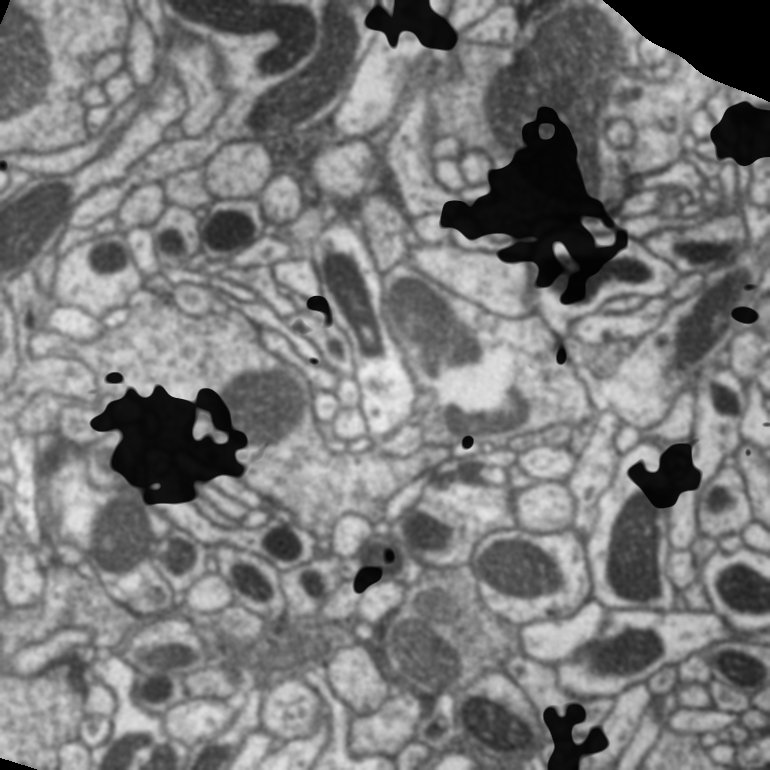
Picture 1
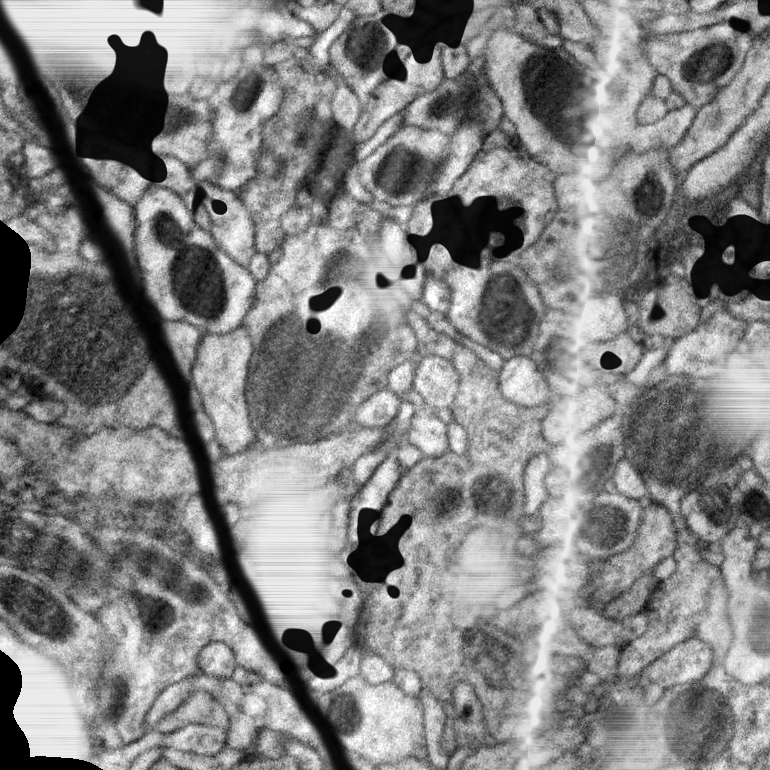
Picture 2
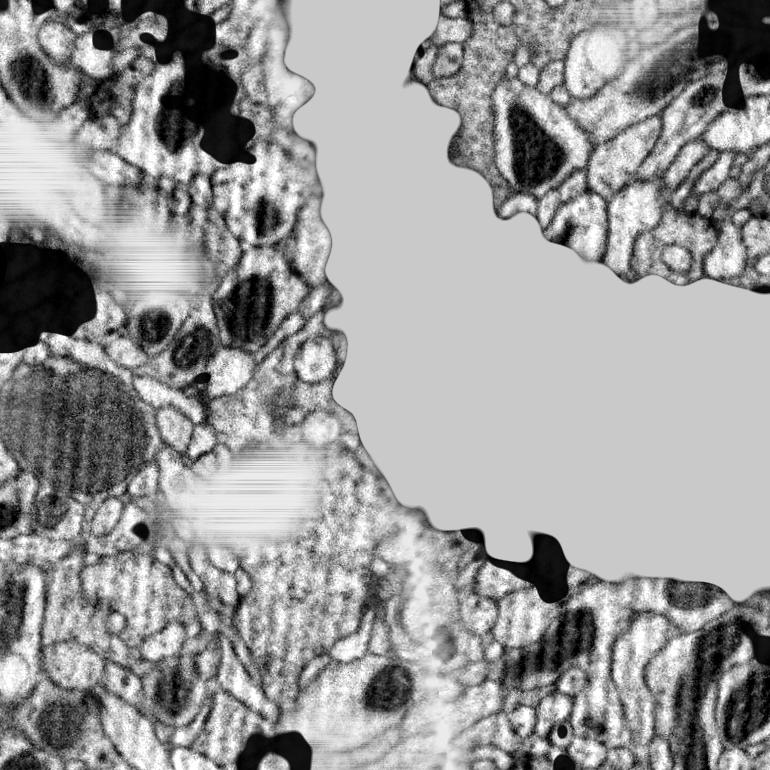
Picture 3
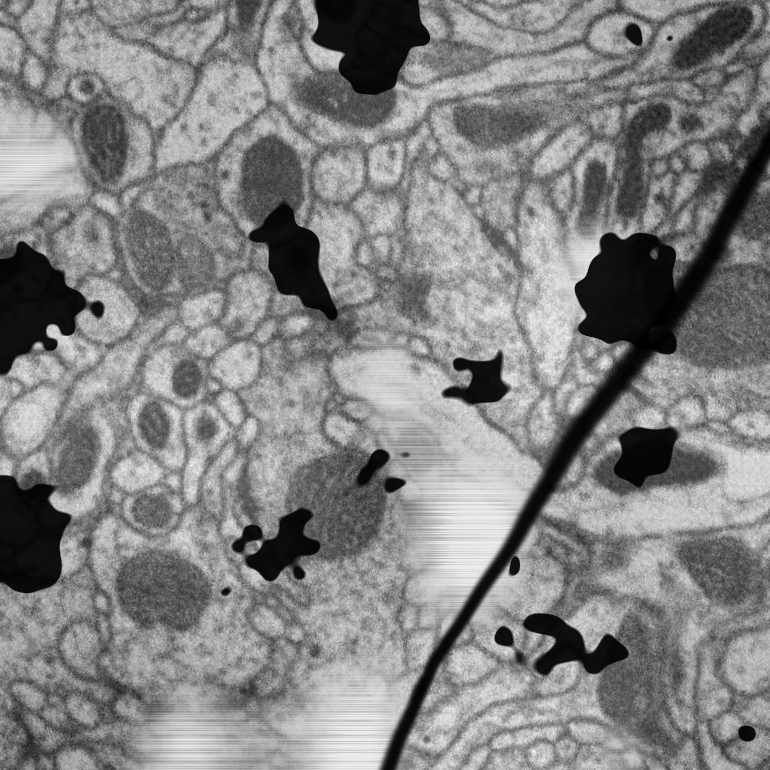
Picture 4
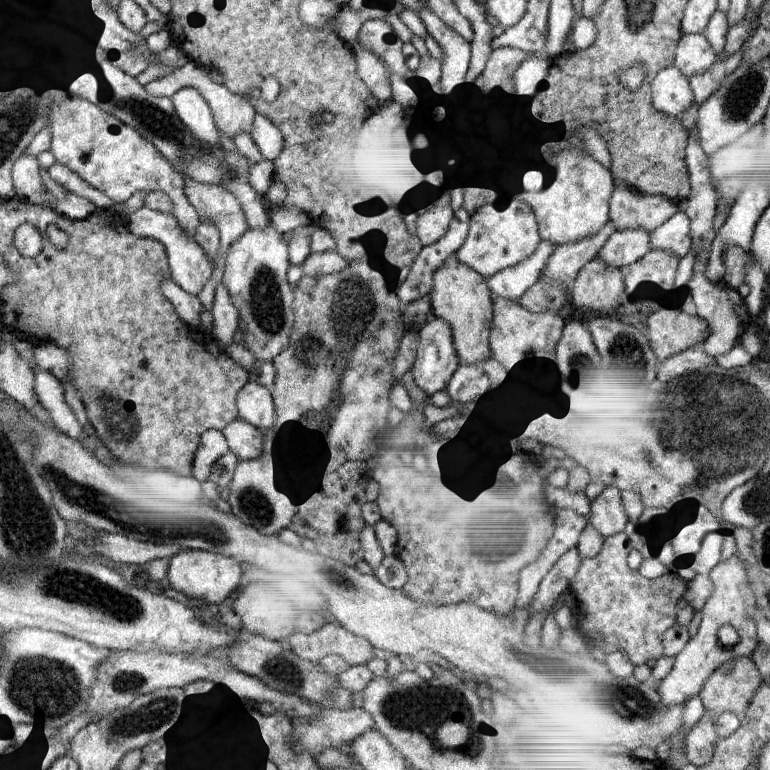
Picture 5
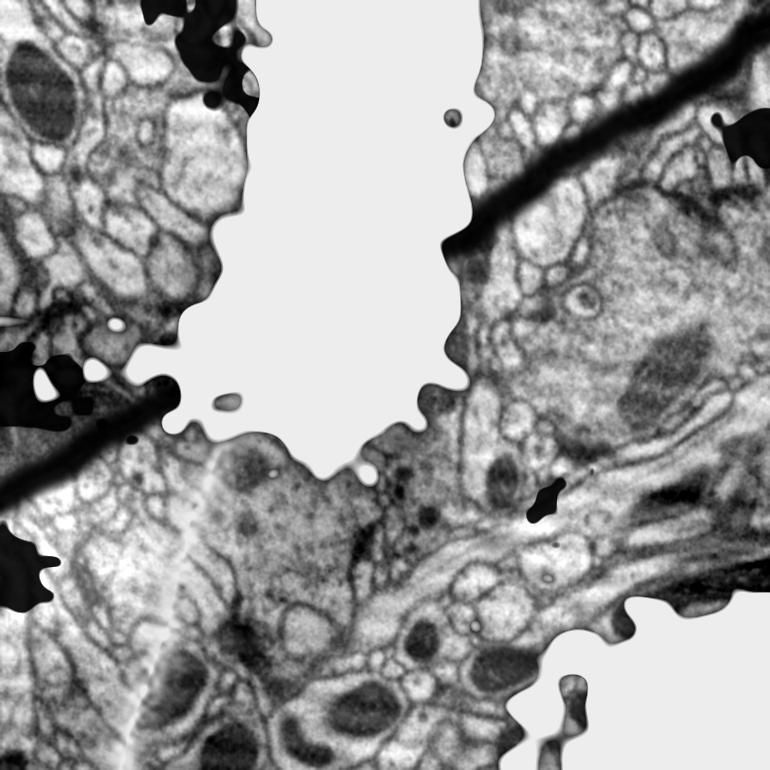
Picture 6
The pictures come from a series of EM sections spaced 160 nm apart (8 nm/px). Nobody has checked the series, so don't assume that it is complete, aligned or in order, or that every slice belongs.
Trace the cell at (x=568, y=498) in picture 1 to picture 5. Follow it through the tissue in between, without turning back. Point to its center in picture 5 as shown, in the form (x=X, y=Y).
(x=461, y=297)

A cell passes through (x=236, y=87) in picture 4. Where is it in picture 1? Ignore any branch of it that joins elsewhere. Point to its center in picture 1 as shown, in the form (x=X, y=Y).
(x=548, y=642)

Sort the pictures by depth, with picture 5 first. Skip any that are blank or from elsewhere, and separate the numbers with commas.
5, 6, 3, 2, 1, 4

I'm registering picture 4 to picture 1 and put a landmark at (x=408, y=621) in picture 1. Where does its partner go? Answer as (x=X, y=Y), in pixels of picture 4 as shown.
(x=178, y=285)

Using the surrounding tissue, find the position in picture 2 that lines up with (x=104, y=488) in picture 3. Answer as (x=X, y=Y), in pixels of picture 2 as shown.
(x=658, y=492)

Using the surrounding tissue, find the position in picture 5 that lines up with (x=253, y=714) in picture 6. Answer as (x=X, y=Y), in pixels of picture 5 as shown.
(x=506, y=713)

